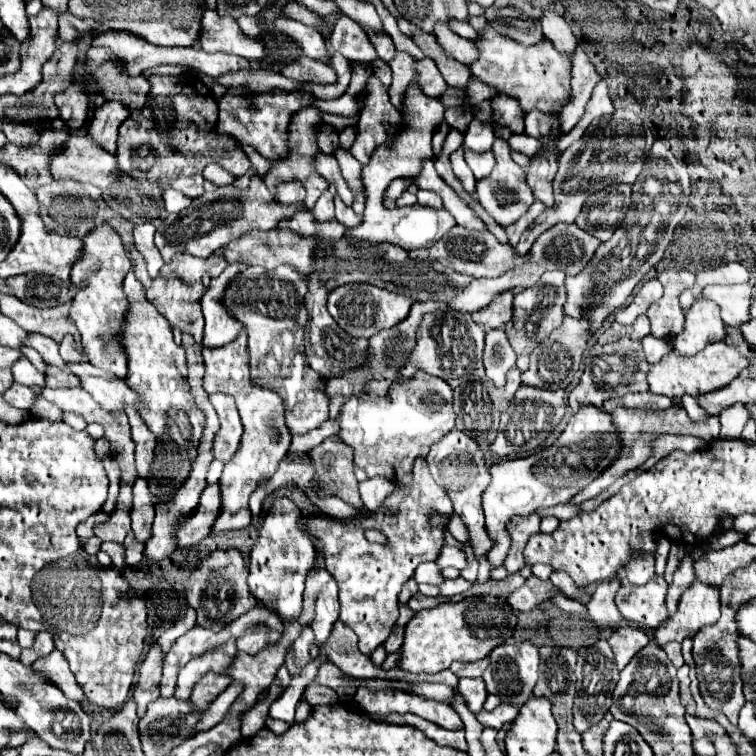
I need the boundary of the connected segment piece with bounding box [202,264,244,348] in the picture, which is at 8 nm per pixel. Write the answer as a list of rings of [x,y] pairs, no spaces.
[[[226,266],[226,270],[218,276],[210,280],[208,290],[204,292],[202,298],[202,314],[206,320],[206,328],[204,328],[204,340],[202,346],[206,348],[220,348],[224,344],[230,344],[232,340],[236,340],[236,336],[240,334],[242,326],[230,316],[226,314],[224,306],[220,306],[220,294],[224,292],[224,286],[236,276],[240,274],[240,270],[244,270],[244,266]]]

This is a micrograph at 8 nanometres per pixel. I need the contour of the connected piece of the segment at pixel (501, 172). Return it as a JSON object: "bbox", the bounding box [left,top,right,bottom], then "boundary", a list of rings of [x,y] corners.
{"bbox":[476,138,536,228],"boundary":[[[498,138],[498,140],[494,142],[492,150],[494,150],[494,156],[496,156],[496,160],[498,160],[498,166],[492,170],[490,176],[478,180],[478,184],[476,184],[476,198],[480,200],[482,208],[484,208],[500,226],[506,228],[506,226],[514,224],[514,222],[530,208],[530,204],[532,204],[536,198],[534,198],[530,186],[526,184],[526,174],[524,174],[524,170],[510,158],[510,146],[508,146],[508,142],[502,140],[502,138]]]}

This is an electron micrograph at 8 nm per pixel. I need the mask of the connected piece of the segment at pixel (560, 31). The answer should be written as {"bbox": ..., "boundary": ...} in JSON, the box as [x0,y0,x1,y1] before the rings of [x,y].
{"bbox":[540,10,578,54],"boundary":[[[542,10],[540,24],[542,24],[544,36],[550,38],[550,42],[556,46],[556,50],[566,52],[566,54],[572,54],[574,52],[578,40],[572,34],[570,24],[560,14],[556,14],[552,10]]]}

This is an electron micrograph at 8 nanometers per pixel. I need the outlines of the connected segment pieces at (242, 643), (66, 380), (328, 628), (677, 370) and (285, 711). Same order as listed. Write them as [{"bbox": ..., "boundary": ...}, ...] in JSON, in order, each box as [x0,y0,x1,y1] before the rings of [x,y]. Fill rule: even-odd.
[{"bbox":[236,628,280,654],"boundary":[[[256,628],[256,630],[250,630],[246,636],[238,638],[236,646],[238,646],[238,650],[242,650],[246,654],[258,654],[262,648],[274,644],[278,638],[280,638],[278,632],[272,632],[268,628]]]},{"bbox":[46,366,80,388],"boundary":[[[50,366],[46,370],[46,386],[48,388],[76,388],[80,386],[80,378],[76,378],[70,370],[60,370]]]},{"bbox":[312,579,340,650],"boundary":[[[332,579],[318,594],[318,600],[316,600],[316,618],[312,622],[312,630],[316,634],[316,646],[318,650],[322,648],[324,640],[330,638],[332,634],[332,628],[336,624],[336,620],[339,619],[340,604],[339,604],[339,588],[337,582]]]},{"bbox":[648,342,748,396],"boundary":[[[714,342],[714,344],[708,344],[700,354],[696,354],[692,358],[684,358],[682,354],[676,354],[676,350],[672,350],[660,362],[650,366],[648,384],[650,384],[650,392],[654,392],[654,394],[664,394],[664,396],[690,394],[690,396],[698,396],[698,394],[706,394],[710,390],[724,388],[746,366],[748,366],[748,358],[744,358],[736,348],[728,346],[726,342]]]},{"bbox":[270,652,330,722],"boundary":[[[322,652],[296,676],[290,680],[290,686],[286,688],[286,692],[276,700],[272,702],[270,706],[270,718],[272,720],[286,720],[286,722],[294,722],[294,712],[296,712],[296,704],[304,692],[304,688],[314,680],[314,676],[318,674],[320,666],[324,662],[330,662],[326,656],[322,656]]]}]

